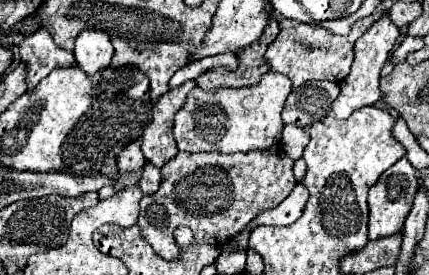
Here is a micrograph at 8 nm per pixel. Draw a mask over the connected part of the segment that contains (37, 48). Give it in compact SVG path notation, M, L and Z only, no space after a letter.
M44 27L22 37L18 45L18 55L20 63L26 67L28 91L32 91L50 71L76 65L74 53L60 49Z

